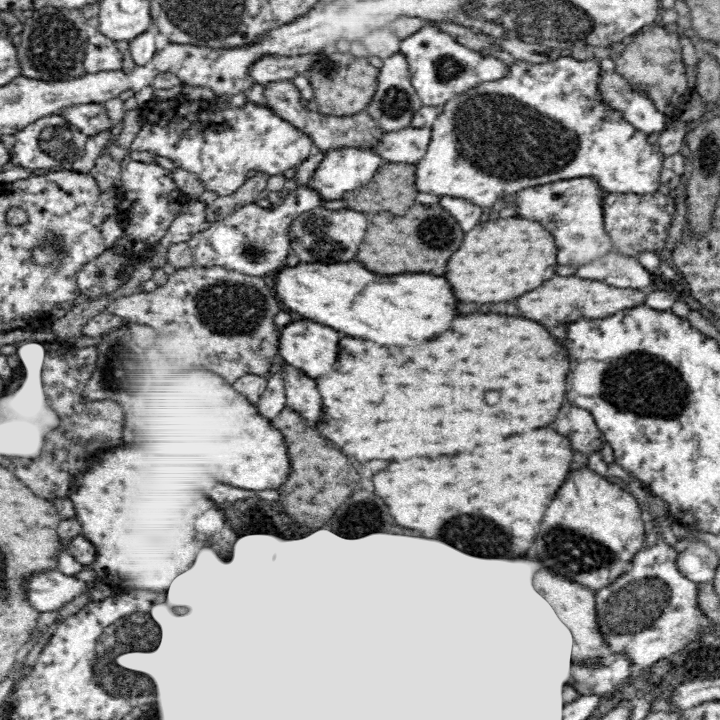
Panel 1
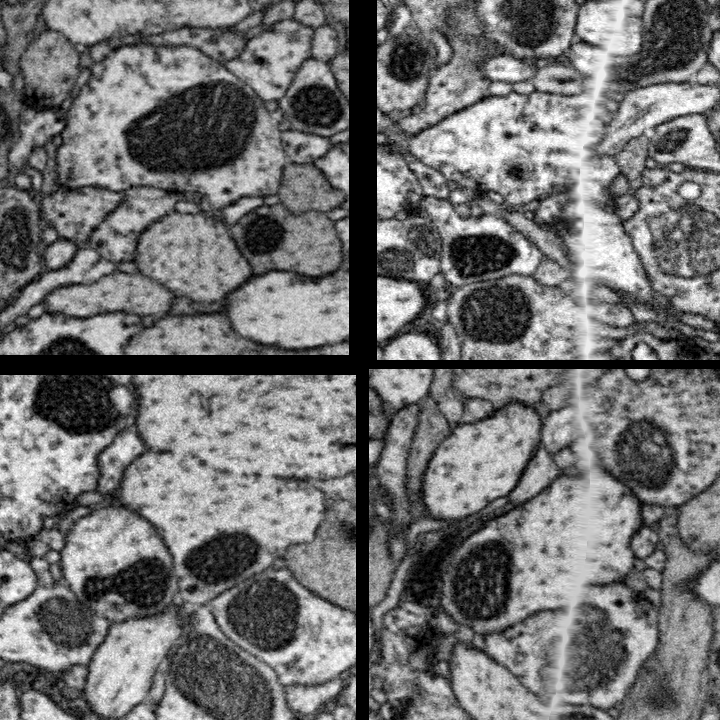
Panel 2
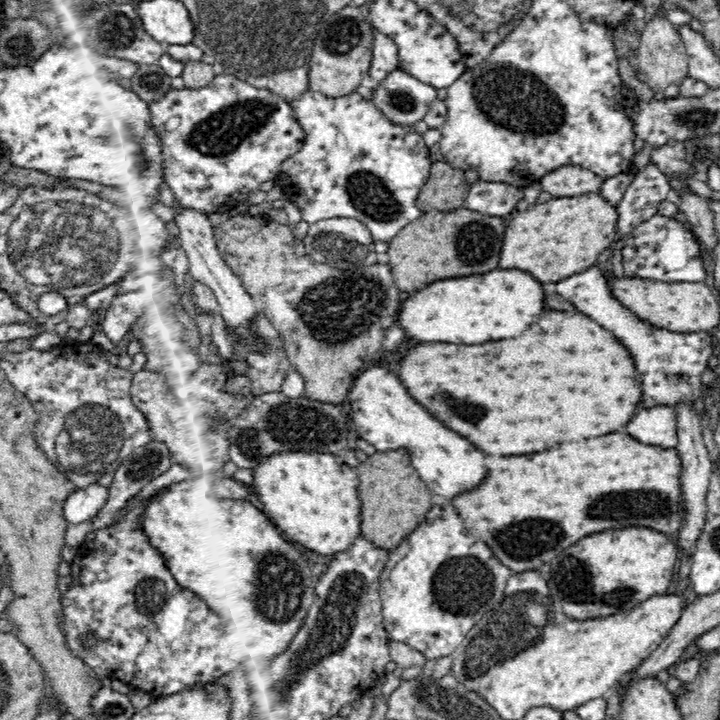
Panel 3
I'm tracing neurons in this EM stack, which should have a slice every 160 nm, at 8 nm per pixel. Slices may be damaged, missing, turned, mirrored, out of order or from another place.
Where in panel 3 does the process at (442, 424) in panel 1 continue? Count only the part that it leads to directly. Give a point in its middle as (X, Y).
(565, 380)

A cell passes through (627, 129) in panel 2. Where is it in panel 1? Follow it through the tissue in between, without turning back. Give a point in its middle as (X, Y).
(89, 119)

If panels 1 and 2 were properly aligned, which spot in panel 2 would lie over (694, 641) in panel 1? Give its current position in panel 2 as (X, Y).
(20, 664)

